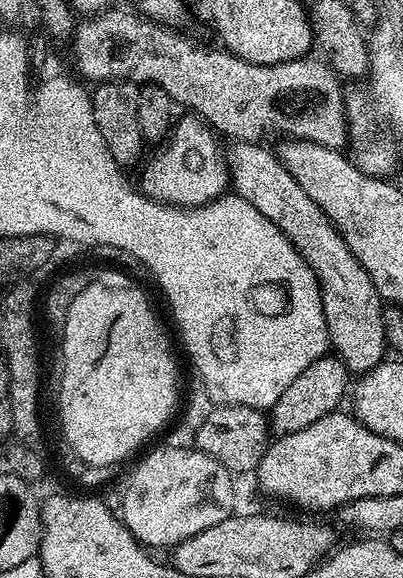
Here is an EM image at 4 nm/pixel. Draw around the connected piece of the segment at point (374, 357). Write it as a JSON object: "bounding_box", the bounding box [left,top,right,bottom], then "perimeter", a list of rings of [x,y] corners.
{"bounding_box":[227,143,387,374],"perimeter":[[[234,143],[233,149],[228,149],[227,163],[229,165],[229,178],[231,188],[241,199],[251,202],[255,210],[259,210],[295,246],[301,257],[311,266],[315,278],[321,287],[321,301],[324,306],[324,318],[328,326],[329,341],[332,349],[336,352],[338,359],[345,363],[346,368],[353,374],[364,374],[370,372],[375,366],[379,366],[386,359],[387,343],[385,339],[385,324],[383,301],[377,292],[375,283],[367,270],[356,260],[355,254],[348,249],[347,242],[337,232],[333,221],[315,201],[304,192],[303,186],[287,174],[287,170],[281,164],[281,157],[276,151],[268,152],[264,143],[243,144]]]}

